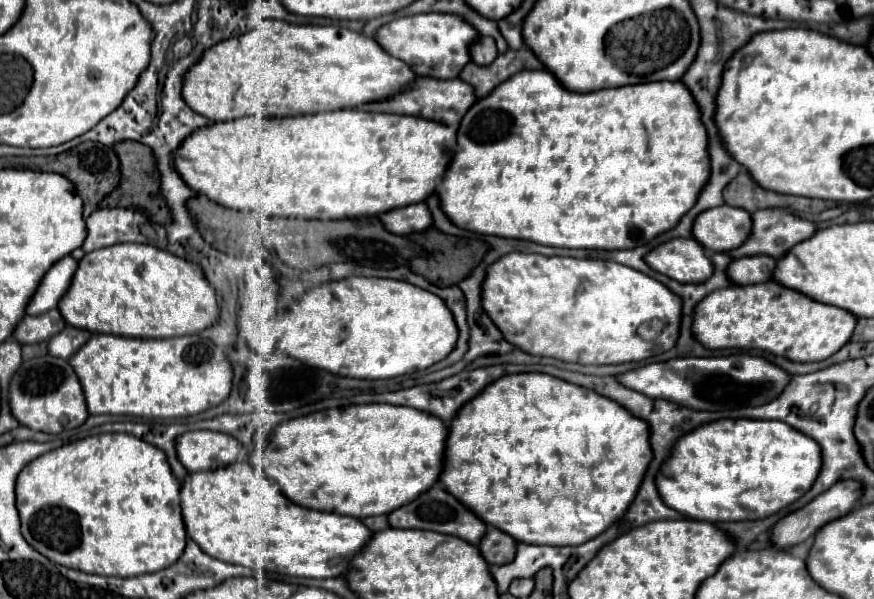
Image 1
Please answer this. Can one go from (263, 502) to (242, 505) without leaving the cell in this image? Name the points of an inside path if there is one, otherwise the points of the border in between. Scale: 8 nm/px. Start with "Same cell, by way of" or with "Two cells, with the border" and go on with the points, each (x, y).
Same cell, by way of (253, 498)

